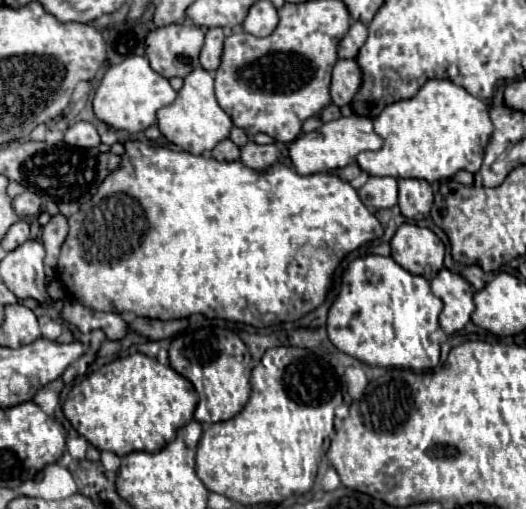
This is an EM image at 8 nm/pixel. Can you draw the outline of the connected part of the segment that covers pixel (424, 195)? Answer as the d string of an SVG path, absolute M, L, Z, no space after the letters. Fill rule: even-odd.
M399 180L399 208L407 220L423 220L433 204L431 186L423 180Z

